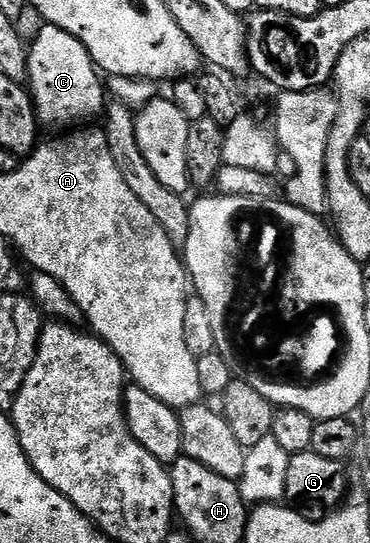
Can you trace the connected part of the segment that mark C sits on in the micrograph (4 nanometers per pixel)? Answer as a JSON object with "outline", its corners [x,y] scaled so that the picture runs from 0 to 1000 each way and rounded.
{"outline":[[[130,42],[114,48],[97,55],[76,85],[73,157],[103,225],[114,232],[143,230],[143,241],[159,245],[265,217],[281,206],[289,168],[251,105],[222,76],[203,72],[178,53]]]}

